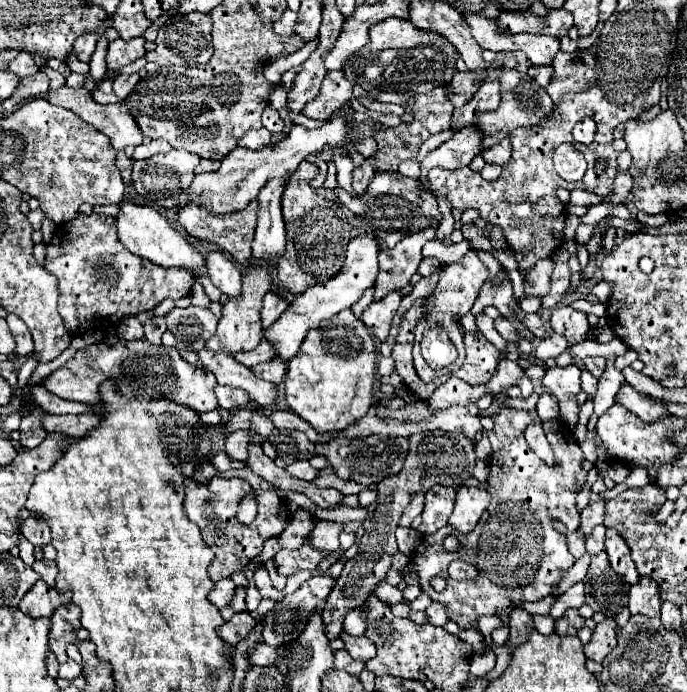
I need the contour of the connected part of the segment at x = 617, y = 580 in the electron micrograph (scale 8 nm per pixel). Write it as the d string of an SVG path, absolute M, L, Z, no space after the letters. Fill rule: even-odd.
M606 560L590 564L584 584L586 604L592 606L594 612L602 612L606 618L616 618L622 608L628 606L630 584L626 584L626 580L622 580L612 568L606 568Z

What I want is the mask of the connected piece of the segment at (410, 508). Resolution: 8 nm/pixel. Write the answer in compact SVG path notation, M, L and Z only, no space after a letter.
M418 492L410 498L410 504L404 508L402 518L400 518L400 526L410 526L412 520L422 512L424 508L424 492Z

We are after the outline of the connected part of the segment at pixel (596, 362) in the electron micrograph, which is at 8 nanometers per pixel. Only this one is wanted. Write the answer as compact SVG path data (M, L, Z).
M586 357L584 358L584 366L588 368L588 372L594 376L594 378L600 378L602 372L604 372L604 358L602 357Z

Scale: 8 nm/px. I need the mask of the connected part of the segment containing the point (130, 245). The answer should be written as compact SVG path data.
M124 204L120 210L120 216L116 218L116 228L118 228L118 238L120 242L136 256L146 258L158 266L164 268L188 268L194 276L200 274L200 268L206 266L204 256L190 246L190 242L168 224L168 220L156 212L154 208L148 206L134 206L134 204Z

